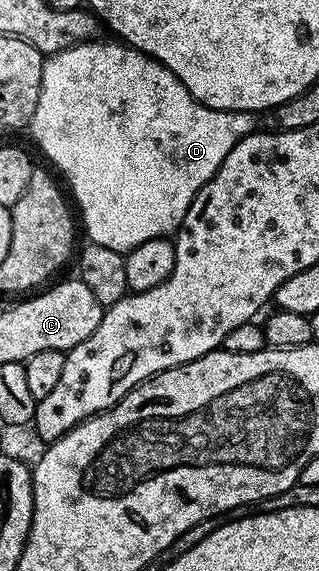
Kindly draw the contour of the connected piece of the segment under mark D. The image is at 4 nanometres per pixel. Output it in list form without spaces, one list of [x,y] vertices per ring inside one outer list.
[[[88,42],[85,44],[74,44],[71,48],[66,48],[65,50],[61,50],[60,52],[52,52],[50,55],[44,59],[43,62],[43,73],[41,74],[41,94],[37,98],[37,110],[33,115],[31,115],[31,123],[29,125],[29,131],[31,131],[31,136],[33,139],[39,143],[39,148],[44,152],[45,155],[48,156],[49,159],[52,160],[53,163],[56,164],[57,167],[63,171],[63,176],[67,179],[66,187],[69,189],[71,187],[70,195],[73,197],[75,195],[74,203],[77,205],[79,203],[79,208],[83,211],[83,220],[81,216],[81,228],[87,231],[86,239],[90,241],[90,243],[96,244],[97,246],[109,246],[109,250],[117,250],[121,253],[129,253],[134,250],[137,246],[141,246],[141,242],[149,242],[153,238],[161,238],[162,236],[170,237],[172,234],[178,233],[179,225],[182,224],[183,219],[185,218],[185,214],[189,210],[189,206],[193,202],[193,198],[197,198],[197,194],[203,189],[204,186],[208,184],[213,178],[213,174],[217,174],[217,170],[221,166],[221,162],[225,162],[225,158],[229,158],[229,150],[233,150],[233,146],[237,146],[237,142],[241,142],[241,138],[245,138],[246,136],[250,136],[252,132],[256,131],[257,124],[255,124],[255,120],[257,120],[256,113],[253,112],[234,112],[233,110],[213,110],[209,106],[205,106],[201,102],[197,102],[193,98],[193,94],[189,94],[189,90],[184,86],[175,77],[174,74],[170,72],[163,64],[159,64],[153,57],[147,56],[143,52],[139,52],[136,48],[130,47],[122,42],[114,42],[115,44],[99,44],[100,42]]]

